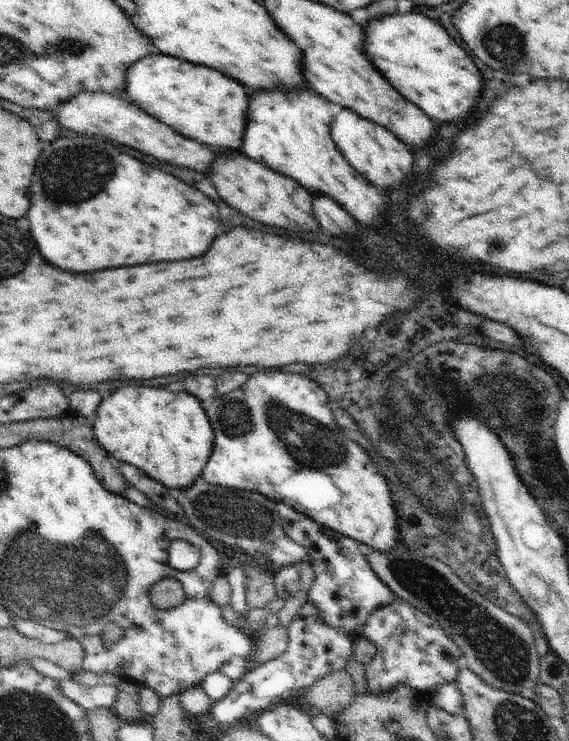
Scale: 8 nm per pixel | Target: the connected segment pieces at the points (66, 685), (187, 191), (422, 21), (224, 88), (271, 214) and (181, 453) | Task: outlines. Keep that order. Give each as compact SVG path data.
M62 681L61 691L66 698L77 702L85 711L95 708L112 708L119 693L119 685L99 684L89 687L76 681Z
M90 136L58 138L42 150L26 218L48 264L68 272L92 272L202 256L220 224L216 204L174 176L118 152L111 142Z
M412 10L370 21L367 28L363 31L370 60L406 100L440 122L462 122L472 114L482 98L484 78L470 54L464 58L464 50L439 22Z
M153 51L126 70L124 99L159 122L166 122L186 138L212 148L240 150L244 140L250 96L244 86L214 68L196 66Z
M230 152L230 156L226 158L216 158L210 178L220 196L228 202L228 206L236 208L240 214L252 220L292 232L316 232L320 228L318 220L312 216L312 194L308 190L304 190L296 180L292 188L290 178L280 178L280 174L274 174L272 170L264 168L262 164L246 158L245 155Z
M128 386L98 407L93 433L114 461L139 468L170 492L189 489L201 477L213 451L215 434L200 400L186 392Z

